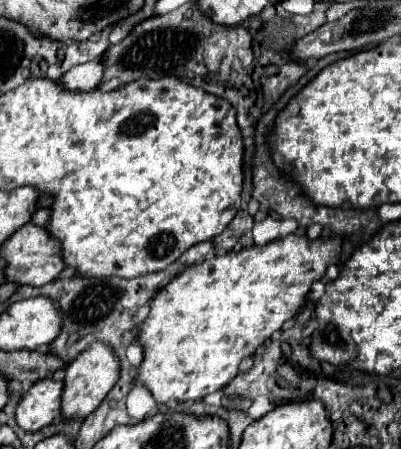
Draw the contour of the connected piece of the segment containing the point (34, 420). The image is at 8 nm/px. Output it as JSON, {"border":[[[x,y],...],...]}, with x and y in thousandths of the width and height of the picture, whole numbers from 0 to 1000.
{"border":[[[100,846],[50,886],[40,904],[40,944],[65,962],[90,962],[150,927],[155,846]]]}

